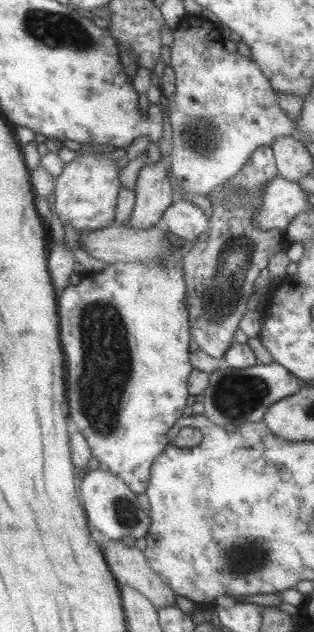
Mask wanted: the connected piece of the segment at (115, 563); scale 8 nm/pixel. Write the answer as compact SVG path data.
M109 541L101 547L105 563L116 584L131 586L155 608L175 605L175 594L160 581L147 564L143 552L134 545L129 547L121 541Z

